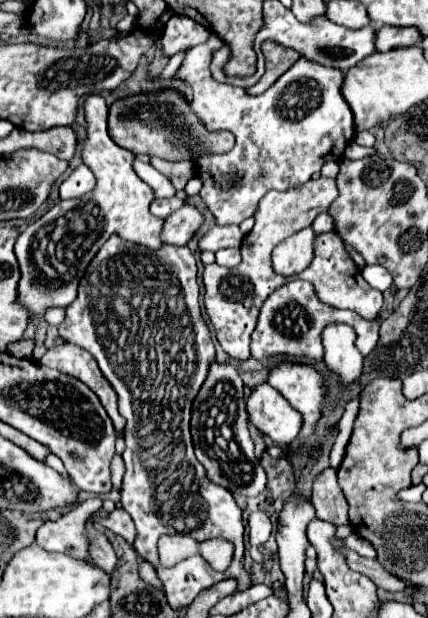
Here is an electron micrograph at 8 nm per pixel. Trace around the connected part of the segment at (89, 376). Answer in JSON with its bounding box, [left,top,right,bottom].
[39,343,125,433]

